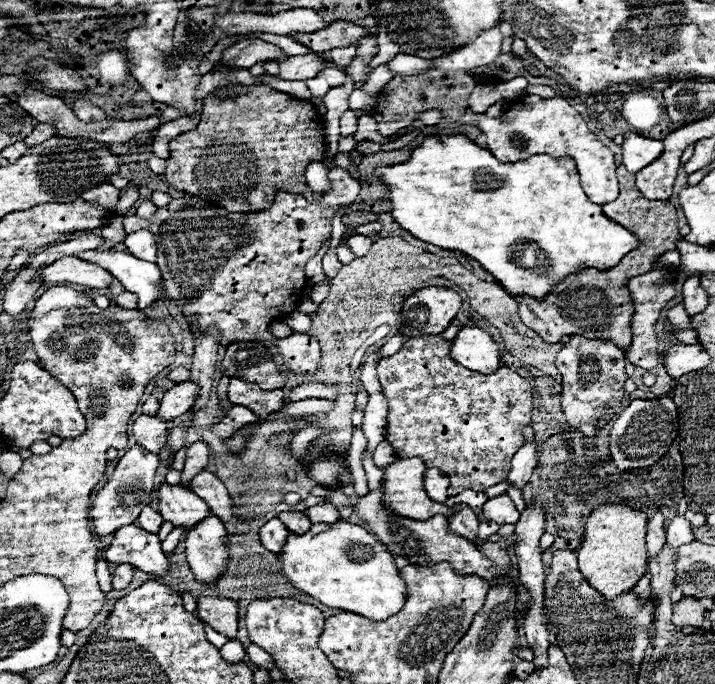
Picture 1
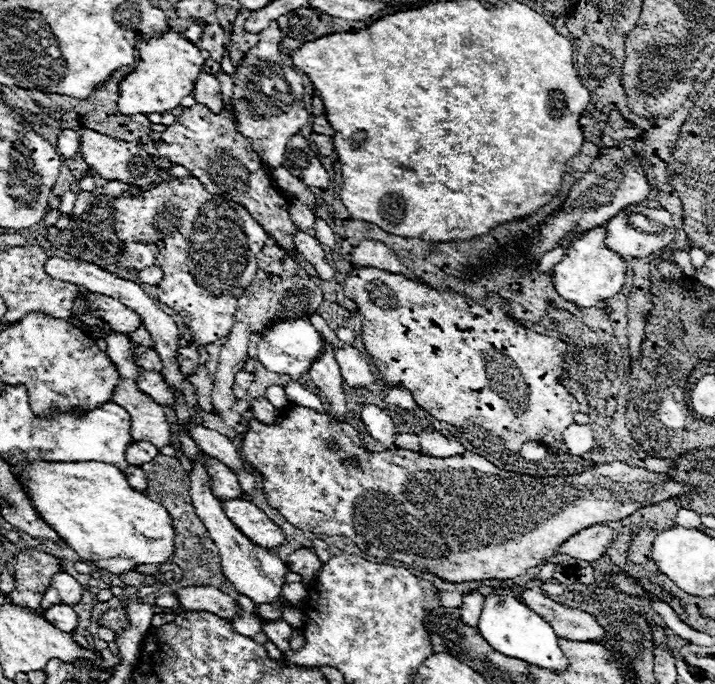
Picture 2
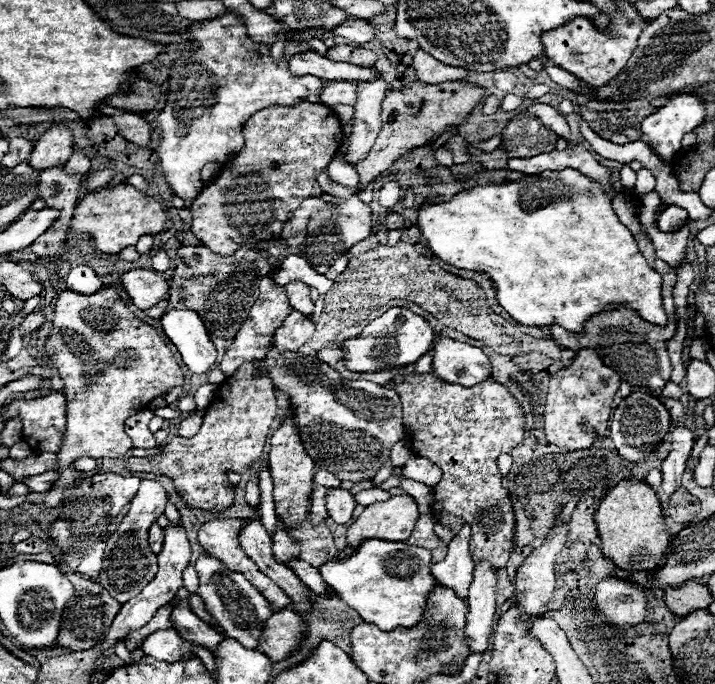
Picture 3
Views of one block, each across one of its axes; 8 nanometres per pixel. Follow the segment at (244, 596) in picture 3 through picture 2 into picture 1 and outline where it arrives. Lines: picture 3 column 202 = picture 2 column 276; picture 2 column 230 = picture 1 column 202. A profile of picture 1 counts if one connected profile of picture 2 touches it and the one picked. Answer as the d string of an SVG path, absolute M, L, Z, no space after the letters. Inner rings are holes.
M208 516L186 532L186 558L198 582L214 584L224 576L230 562L224 536L224 524L216 516Z

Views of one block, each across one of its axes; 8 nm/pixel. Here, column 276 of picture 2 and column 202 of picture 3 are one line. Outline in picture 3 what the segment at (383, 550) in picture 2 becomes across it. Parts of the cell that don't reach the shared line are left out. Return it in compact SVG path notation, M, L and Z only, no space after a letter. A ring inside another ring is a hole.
M246 362L238 368L236 374L228 376L226 382L222 382L216 388L212 404L206 408L202 428L196 436L192 436L192 438L172 436L170 444L164 446L160 450L160 454L156 454L152 458L128 458L124 468L128 472L152 472L152 474L168 476L174 482L174 490L180 494L182 502L188 508L200 508L200 510L214 512L214 514L224 512L234 502L234 484L230 484L226 472L244 474L250 468L250 464L254 464L262 456L266 438L270 434L270 426L276 420L276 410L278 410L278 406L276 406L276 398L274 398L274 386L272 386L268 374L258 370L258 366L254 366L254 362Z

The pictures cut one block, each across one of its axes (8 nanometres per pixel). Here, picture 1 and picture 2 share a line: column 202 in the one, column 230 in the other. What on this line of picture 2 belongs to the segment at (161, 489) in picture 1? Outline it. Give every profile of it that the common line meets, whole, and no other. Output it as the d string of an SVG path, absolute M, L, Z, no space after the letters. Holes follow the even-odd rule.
M228 500L222 502L222 508L226 508L226 514L234 518L234 524L242 534L246 534L252 542L258 542L258 546L276 548L284 544L284 532L278 524L274 524L260 508L256 508L252 502L246 500Z

